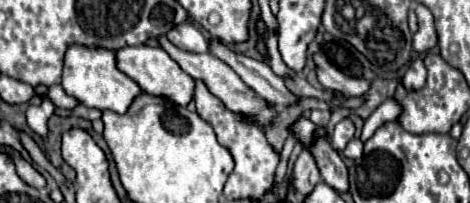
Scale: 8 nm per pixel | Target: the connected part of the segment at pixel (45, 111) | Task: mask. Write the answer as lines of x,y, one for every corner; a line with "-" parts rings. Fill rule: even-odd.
43,97
43,103
39,107
31,105
27,109
27,125
31,127
31,131
45,139
45,135
47,135
47,119
53,115
53,111
55,111
55,105
51,103
49,97

